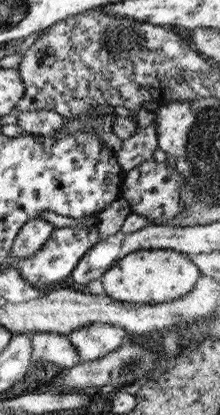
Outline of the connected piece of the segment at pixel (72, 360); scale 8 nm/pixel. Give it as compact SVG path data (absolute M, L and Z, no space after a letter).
M32 333L31 335L31 366L35 362L46 360L58 367L72 368L81 362L78 351L72 346L68 337L58 333Z

